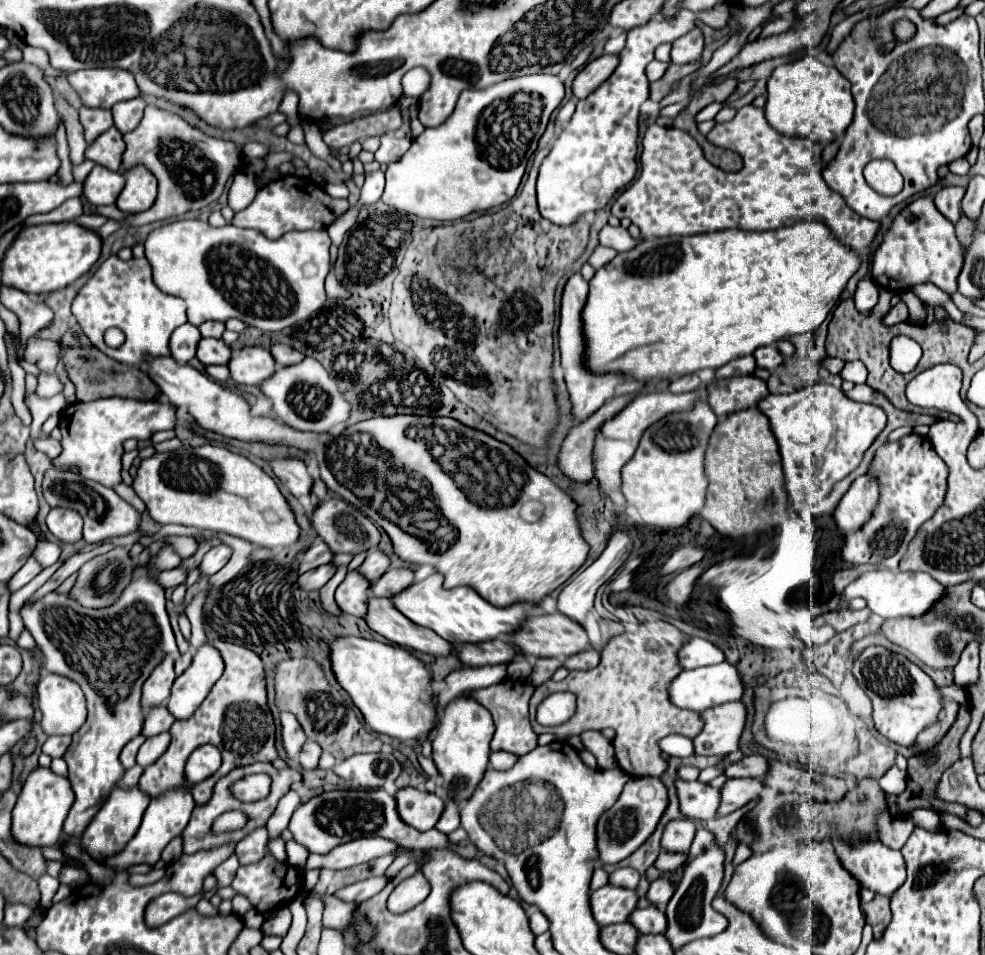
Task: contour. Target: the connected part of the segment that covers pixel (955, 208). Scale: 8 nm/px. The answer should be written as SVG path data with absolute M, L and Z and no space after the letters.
M950 186L950 188L942 188L936 196L934 196L934 204L940 210L940 214L944 214L952 224L956 224L962 216L962 202L964 196L964 188L962 186Z

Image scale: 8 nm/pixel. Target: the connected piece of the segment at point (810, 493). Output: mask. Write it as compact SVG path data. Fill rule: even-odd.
M814 384L792 394L770 394L758 408L768 416L780 444L786 492L792 510L824 500L832 486L858 468L864 452L886 426L886 414L876 404L850 400L830 384Z

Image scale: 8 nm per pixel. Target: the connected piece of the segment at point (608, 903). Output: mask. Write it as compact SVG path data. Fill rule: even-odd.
M606 884L590 894L590 906L600 926L628 922L630 912L638 908L638 894L628 888Z

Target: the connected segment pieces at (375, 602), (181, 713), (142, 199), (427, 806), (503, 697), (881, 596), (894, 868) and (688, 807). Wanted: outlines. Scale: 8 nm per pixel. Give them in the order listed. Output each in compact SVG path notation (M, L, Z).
M372 596L364 620L374 632L402 648L412 648L432 656L448 656L454 652L454 646L446 644L446 640L442 640L436 632L410 624L410 620L406 620L406 616L402 616L402 612L398 612L388 598Z
M204 642L196 652L190 668L174 680L172 696L168 700L168 710L178 718L190 718L194 710L204 702L210 688L224 672L224 662L220 652Z
M146 166L124 168L122 176L126 178L126 186L116 200L116 206L124 214L138 214L148 210L156 200L156 178Z
M416 788L400 790L396 794L396 802L402 820L420 832L432 830L444 812L444 802L436 794Z
M506 680L500 684L494 684L492 688L484 688L484 690L474 690L470 692L482 706L486 706L494 718L496 724L496 734L492 738L492 750L508 750L516 756L522 756L530 750L534 750L538 744L538 736L534 734L530 720L528 720L528 700L534 692L534 686L528 682L520 682L520 680Z
M874 570L862 574L842 592L842 600L866 598L868 608L882 618L898 618L898 616L924 616L940 598L946 594L946 588L932 580L926 572L890 572L890 570Z
M834 840L832 844L834 844L834 850L836 850L842 866L864 888L870 888L876 894L890 896L892 892L896 892L896 888L900 888L904 884L904 880L906 880L906 864L904 864L904 856L900 854L900 850L888 848L880 840L862 840L862 844L854 844L854 848L850 848L850 844L846 844L846 840Z
M676 782L680 810L684 816L694 820L712 820L718 816L720 804L720 788L712 788L710 784L702 782Z

